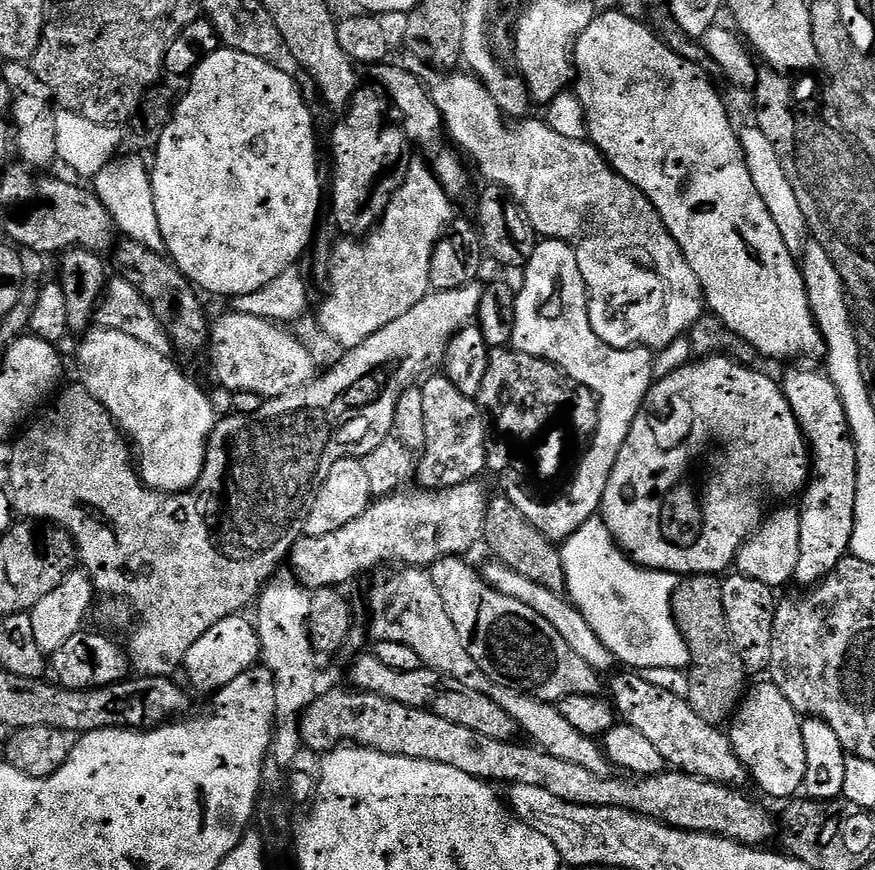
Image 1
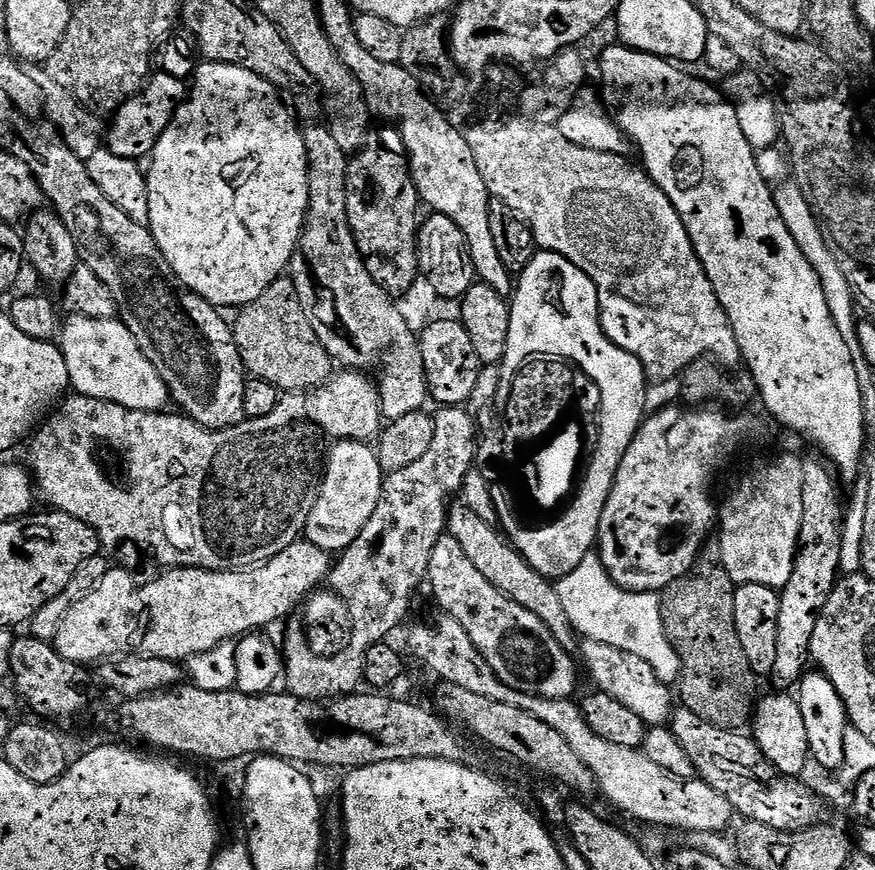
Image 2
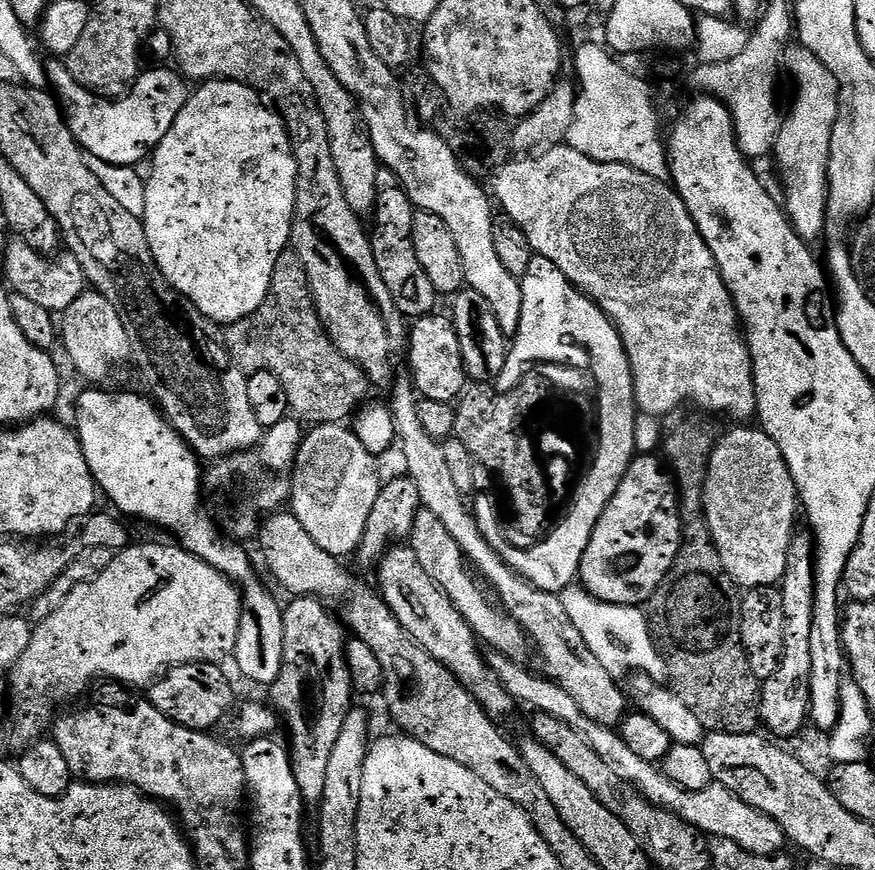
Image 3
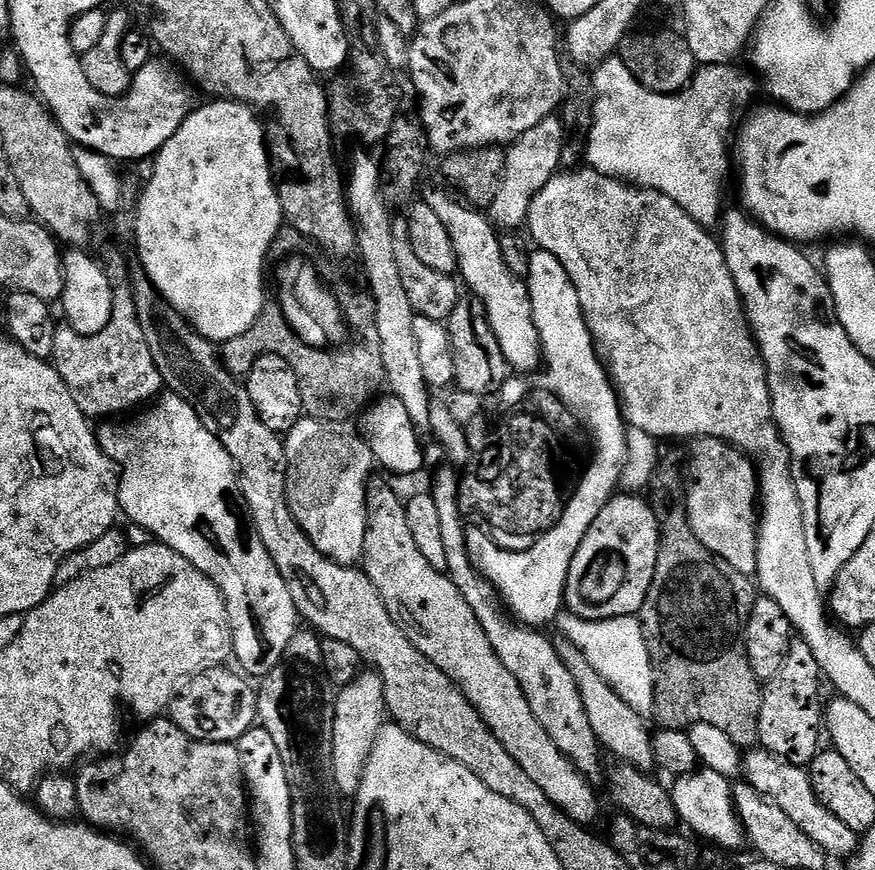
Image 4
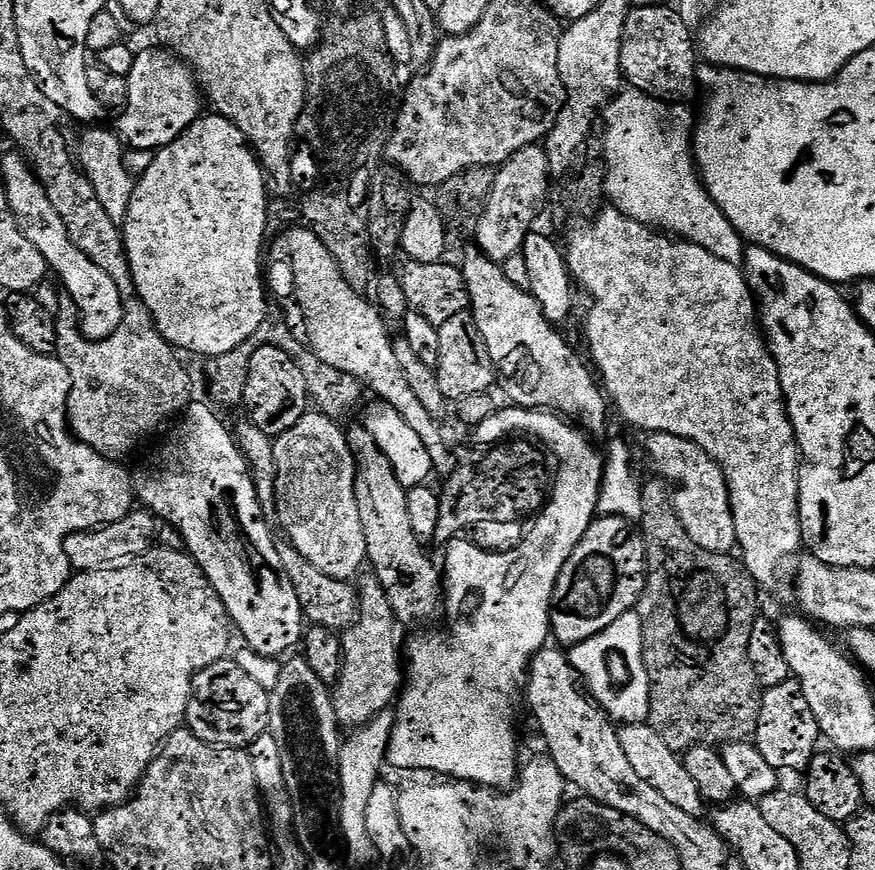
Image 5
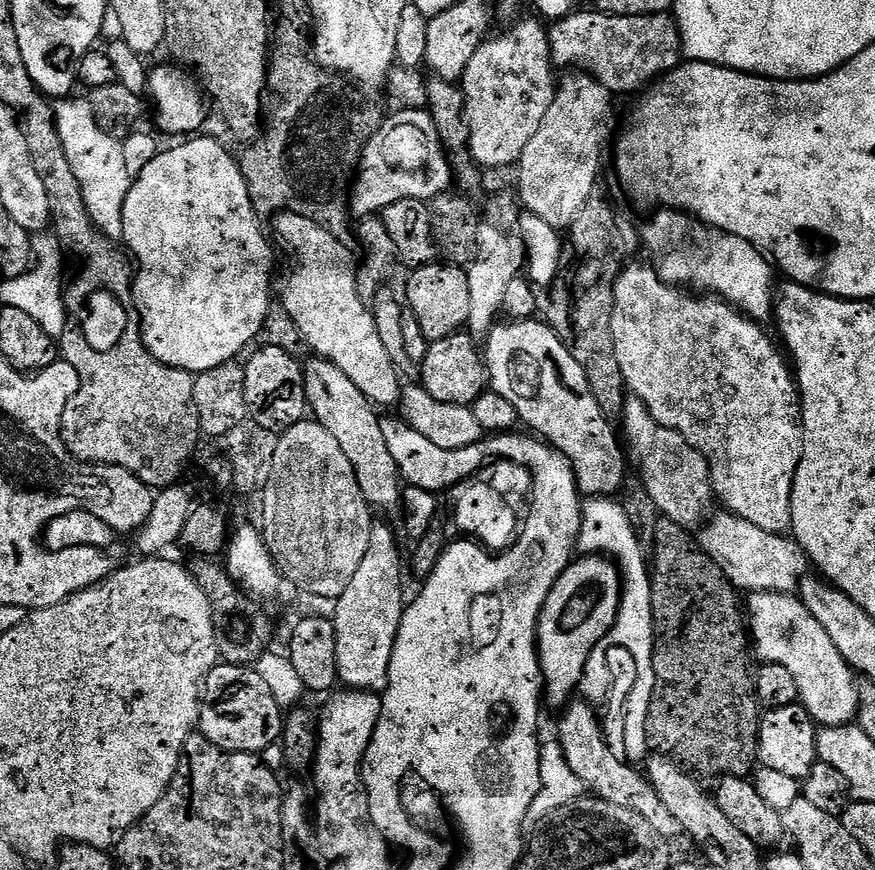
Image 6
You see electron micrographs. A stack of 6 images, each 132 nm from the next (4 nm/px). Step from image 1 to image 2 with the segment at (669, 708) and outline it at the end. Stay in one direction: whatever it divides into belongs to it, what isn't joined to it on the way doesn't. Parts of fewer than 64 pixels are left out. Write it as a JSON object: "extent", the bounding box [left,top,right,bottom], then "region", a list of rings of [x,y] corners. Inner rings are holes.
{"extent":[670,706,824,832],"region":[[[680,706],[673,711],[670,717],[670,727],[674,738],[682,744],[682,750],[690,754],[690,762],[694,762],[696,776],[706,781],[718,794],[730,802],[733,813],[739,814],[744,820],[762,822],[771,828],[777,828],[783,832],[798,832],[811,826],[811,824],[821,823],[824,812],[824,804],[796,778],[789,778],[776,771],[774,765],[767,760],[760,752],[753,737],[743,731],[732,731],[730,729],[720,729],[718,726],[707,724],[698,714],[694,714],[689,708]]]}

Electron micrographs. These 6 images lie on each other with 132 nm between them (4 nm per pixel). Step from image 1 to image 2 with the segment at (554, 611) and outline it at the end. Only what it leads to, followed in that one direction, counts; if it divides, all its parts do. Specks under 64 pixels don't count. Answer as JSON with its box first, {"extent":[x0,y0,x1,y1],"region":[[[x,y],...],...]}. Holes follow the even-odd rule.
{"extent":[578,640,674,726],"region":[[[584,640],[578,652],[584,655],[584,664],[599,691],[638,714],[648,726],[664,726],[669,723],[674,711],[673,689],[658,678],[656,669],[650,662],[646,662],[646,658],[638,658],[638,654],[626,654],[626,650],[618,650],[614,646],[606,646],[606,642],[593,640]]]}

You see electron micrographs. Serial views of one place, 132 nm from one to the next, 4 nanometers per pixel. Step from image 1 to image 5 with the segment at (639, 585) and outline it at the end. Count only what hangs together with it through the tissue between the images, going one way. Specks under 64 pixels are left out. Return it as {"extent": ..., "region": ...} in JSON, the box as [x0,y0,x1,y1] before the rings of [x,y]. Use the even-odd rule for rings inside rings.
{"extent":[570,610,650,725],"region":[[[635,610],[622,614],[618,622],[606,626],[606,630],[599,632],[594,638],[590,638],[584,644],[575,645],[571,649],[570,659],[572,665],[576,667],[577,673],[582,677],[587,691],[593,701],[603,708],[605,713],[613,721],[621,720],[624,724],[643,725],[650,714],[650,698],[648,697],[646,666],[644,665],[644,647],[642,646],[642,622]],[[611,652],[620,652],[624,659],[624,668],[628,671],[628,676],[632,680],[640,680],[637,688],[616,689],[616,684],[612,681],[612,668],[608,665],[608,655]]]}

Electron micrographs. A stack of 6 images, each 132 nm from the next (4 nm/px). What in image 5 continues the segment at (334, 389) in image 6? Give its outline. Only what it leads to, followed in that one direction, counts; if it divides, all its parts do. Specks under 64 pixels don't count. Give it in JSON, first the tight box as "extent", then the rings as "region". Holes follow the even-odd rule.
{"extent":[347,422,442,625],"region":[[[356,422],[351,429],[347,429],[348,445],[352,451],[352,455],[356,457],[356,501],[358,502],[358,518],[362,518],[362,534],[366,534],[366,550],[368,551],[367,563],[372,564],[371,571],[380,579],[382,586],[386,590],[386,596],[390,598],[390,606],[394,610],[397,621],[401,625],[404,624],[424,624],[427,620],[432,620],[436,615],[442,612],[442,572],[436,564],[427,556],[425,545],[418,542],[418,538],[414,538],[414,530],[410,526],[410,513],[406,507],[406,494],[408,488],[402,482],[398,482],[398,474],[394,474],[394,466],[390,462],[390,458],[386,458],[386,454],[382,454],[382,450],[378,446],[378,442],[374,442],[374,438],[364,428],[363,423]]]}

